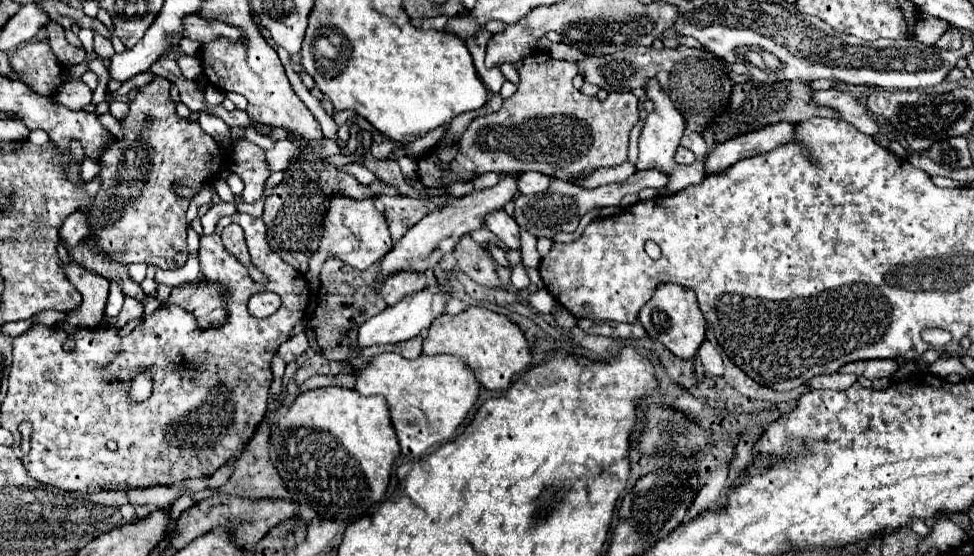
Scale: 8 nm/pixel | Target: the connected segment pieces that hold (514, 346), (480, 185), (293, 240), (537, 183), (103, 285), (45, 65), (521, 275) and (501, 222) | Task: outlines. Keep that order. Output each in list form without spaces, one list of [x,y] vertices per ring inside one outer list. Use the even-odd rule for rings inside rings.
[[[468,307],[458,315],[440,315],[432,321],[428,337],[424,339],[424,355],[450,353],[464,359],[476,375],[478,383],[492,391],[506,391],[512,377],[530,365],[530,347],[520,331],[506,315],[494,313],[484,307]]]
[[[484,173],[484,175],[478,175],[474,177],[474,189],[488,189],[488,187],[494,187],[498,183],[498,175],[496,173]]]
[[[304,149],[308,155],[304,159],[294,161],[286,169],[284,181],[276,187],[276,193],[266,199],[264,205],[264,223],[268,227],[268,243],[270,247],[294,269],[300,273],[306,273],[308,269],[308,257],[318,249],[320,237],[322,237],[322,221],[324,213],[328,209],[330,193],[340,189],[346,197],[352,199],[366,199],[374,197],[370,187],[356,181],[356,177],[338,171],[334,165],[326,165],[318,155],[314,155],[312,149]]]
[[[522,173],[522,175],[518,175],[518,193],[522,193],[522,195],[542,193],[542,191],[548,189],[550,183],[552,183],[552,177],[548,177],[548,175]]]
[[[70,261],[66,267],[68,279],[72,279],[74,287],[82,295],[82,305],[68,313],[68,323],[78,327],[92,327],[100,325],[100,319],[104,317],[104,305],[108,299],[108,281],[104,277],[98,277],[98,273],[90,273],[88,269],[82,269],[78,263]]]
[[[48,41],[26,43],[10,57],[10,67],[34,93],[52,97],[62,85],[64,65],[52,53]]]
[[[518,265],[518,267],[512,269],[512,285],[516,289],[528,289],[530,279],[528,279],[528,275],[526,275],[526,271],[524,271],[522,265]]]
[[[498,209],[494,213],[490,213],[490,217],[486,217],[484,225],[496,233],[510,249],[520,249],[520,237],[518,237],[518,225],[516,221],[504,211]]]

